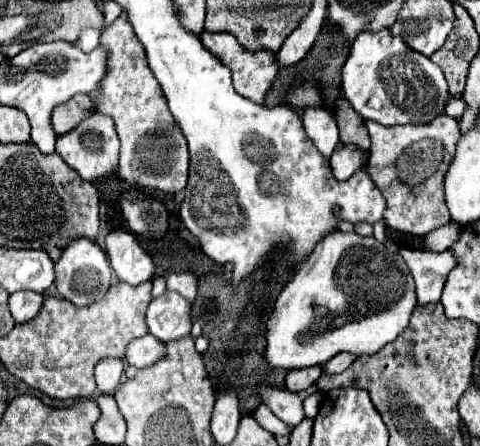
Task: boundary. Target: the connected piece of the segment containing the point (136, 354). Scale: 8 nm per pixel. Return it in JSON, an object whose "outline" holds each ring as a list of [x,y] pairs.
{"outline":[[[143,335],[139,339],[133,339],[127,345],[125,351],[125,361],[133,367],[147,367],[151,363],[155,363],[159,357],[163,357],[165,353],[165,343],[161,343],[159,339],[155,339],[153,335]]]}

